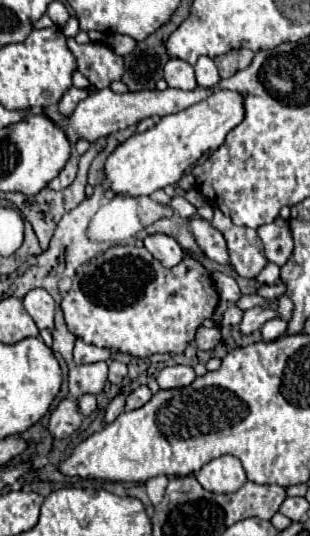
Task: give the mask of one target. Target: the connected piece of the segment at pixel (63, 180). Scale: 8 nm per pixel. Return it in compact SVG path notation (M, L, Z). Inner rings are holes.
M72 156L72 158L66 162L64 170L62 170L54 180L50 180L48 188L52 188L52 190L64 190L66 186L70 186L70 184L74 182L74 178L76 178L76 170L78 170L78 158Z

